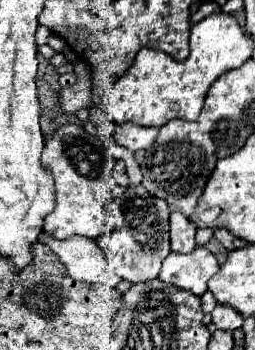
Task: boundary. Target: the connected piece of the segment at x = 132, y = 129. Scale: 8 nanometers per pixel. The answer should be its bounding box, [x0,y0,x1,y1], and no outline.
[112,123,158,151]

